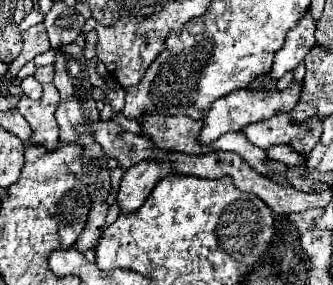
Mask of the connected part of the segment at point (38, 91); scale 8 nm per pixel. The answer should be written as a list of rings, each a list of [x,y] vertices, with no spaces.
[[[30,75],[30,77],[24,77],[20,81],[20,87],[24,89],[24,95],[30,97],[30,99],[40,99],[42,97],[42,85]]]

